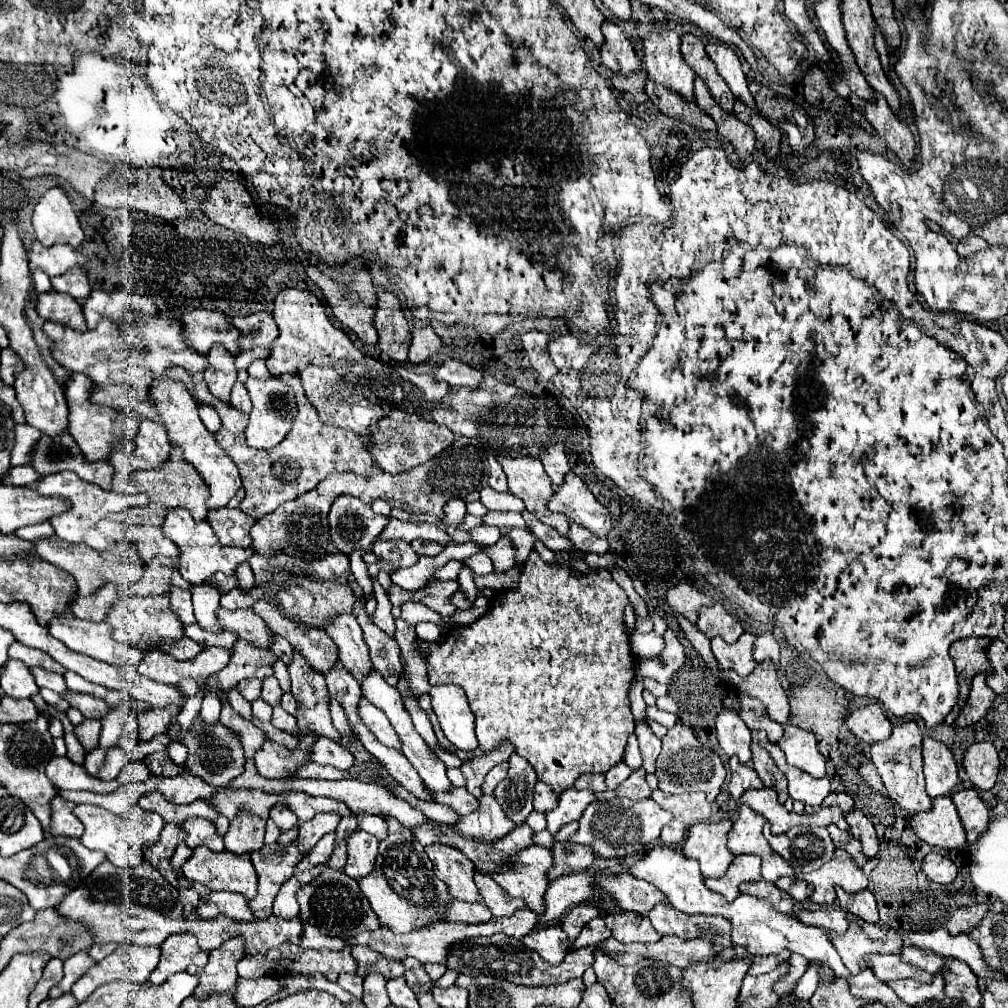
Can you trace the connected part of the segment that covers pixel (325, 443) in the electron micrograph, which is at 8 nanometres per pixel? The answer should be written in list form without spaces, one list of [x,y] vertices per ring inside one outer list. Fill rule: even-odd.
[[[203,373],[193,375],[195,397],[201,403],[211,405],[221,417],[223,425],[215,433],[215,437],[217,437],[217,443],[235,459],[235,463],[241,471],[241,479],[243,479],[243,487],[245,487],[245,499],[241,501],[239,509],[253,519],[261,519],[261,515],[275,511],[281,503],[291,501],[291,499],[299,497],[301,493],[315,489],[317,483],[333,471],[353,471],[357,475],[367,477],[371,473],[371,467],[373,467],[373,459],[367,451],[367,443],[357,433],[353,433],[349,429],[319,423],[317,411],[305,399],[305,393],[303,393],[303,387],[301,387],[301,381],[299,381],[297,375],[283,375],[281,379],[293,383],[299,413],[297,413],[297,417],[293,421],[293,429],[289,431],[285,441],[281,441],[277,447],[273,447],[269,451],[257,451],[257,449],[247,447],[247,443],[245,443],[247,415],[243,411],[237,411],[229,403],[223,403],[217,397],[209,395],[209,389],[205,387]]]

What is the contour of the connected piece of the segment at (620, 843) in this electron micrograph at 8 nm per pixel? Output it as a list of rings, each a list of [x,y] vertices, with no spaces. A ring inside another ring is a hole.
[[[603,799],[593,801],[579,819],[579,831],[569,837],[571,843],[589,845],[599,857],[627,857],[643,851],[661,833],[661,827],[669,823],[669,811],[661,809],[653,799]]]

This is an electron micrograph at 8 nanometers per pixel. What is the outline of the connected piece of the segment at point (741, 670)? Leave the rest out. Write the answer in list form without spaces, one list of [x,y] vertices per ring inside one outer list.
[[[743,633],[735,643],[725,643],[721,637],[711,639],[711,651],[723,669],[733,669],[739,675],[749,675],[755,669],[753,633]]]

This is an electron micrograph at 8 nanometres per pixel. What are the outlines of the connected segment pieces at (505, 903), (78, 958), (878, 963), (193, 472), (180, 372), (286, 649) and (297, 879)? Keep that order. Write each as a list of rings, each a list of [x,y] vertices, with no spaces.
[[[475,873],[475,883],[479,887],[479,893],[483,895],[483,903],[491,909],[493,917],[509,917],[513,915],[517,909],[523,909],[525,907],[525,901],[523,899],[515,899],[515,897],[509,897],[507,891],[503,891],[493,877],[489,875],[481,875],[481,873]]]
[[[79,951],[73,957],[65,959],[65,977],[55,985],[55,995],[49,995],[49,997],[61,997],[63,993],[69,993],[71,991],[71,985],[81,975],[85,975],[93,967],[93,963],[95,961],[89,957],[87,951]]]
[[[867,955],[865,957],[871,963],[871,971],[875,973],[875,977],[883,983],[895,981],[895,979],[921,979],[921,981],[929,981],[931,975],[919,967],[913,967],[909,963],[903,963],[899,959],[899,955]]]
[[[173,445],[169,459],[163,463],[163,467],[151,469],[151,471],[131,471],[127,473],[125,469],[115,469],[113,473],[113,489],[121,493],[145,493],[149,497],[149,505],[133,509],[133,513],[119,513],[117,519],[125,523],[135,523],[135,525],[153,525],[159,527],[163,523],[165,511],[169,507],[185,507],[193,515],[193,519],[201,521],[207,515],[207,499],[209,499],[209,487],[197,473],[197,469],[183,459],[183,453],[179,451],[177,445]]]
[[[171,367],[165,371],[165,377],[175,379],[175,381],[183,381],[187,385],[187,389],[193,393],[193,383],[191,383],[191,375],[183,369],[183,367]]]
[[[273,633],[273,643],[271,643],[271,647],[269,647],[285,665],[289,665],[289,659],[291,659],[291,653],[293,653],[293,647],[283,639],[283,637],[277,637],[275,633]]]
[[[315,867],[313,871],[305,871],[305,873],[295,873],[289,881],[285,881],[273,901],[273,913],[283,917],[283,919],[293,919],[299,915],[299,907],[295,901],[295,893],[301,885],[309,883],[309,879],[317,877],[323,871],[323,867]]]

